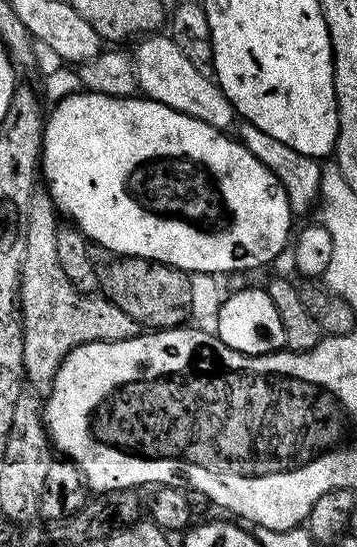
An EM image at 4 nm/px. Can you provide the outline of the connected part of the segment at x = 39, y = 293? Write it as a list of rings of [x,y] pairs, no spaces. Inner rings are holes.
[[[42,188],[35,189],[24,227],[26,251],[22,257],[18,300],[22,312],[22,368],[29,385],[31,382],[38,386],[37,393],[42,396],[49,395],[68,352],[89,342],[125,342],[140,332],[138,322],[128,312],[120,312],[105,296],[80,293],[72,280],[64,276],[64,268],[56,260],[54,236],[58,226],[54,214],[56,207],[49,193]]]

